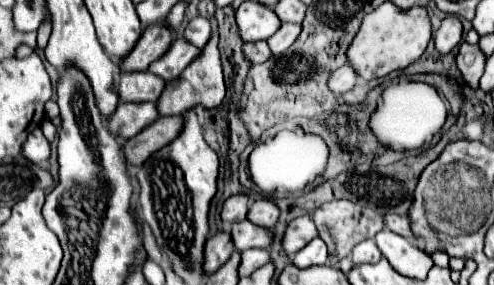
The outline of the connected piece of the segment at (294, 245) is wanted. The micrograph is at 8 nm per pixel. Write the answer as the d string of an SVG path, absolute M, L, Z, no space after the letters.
M309 215L297 217L295 221L291 221L291 225L285 231L283 249L287 251L287 255L295 255L299 249L303 249L315 237L319 237L319 231L315 229L313 219Z

